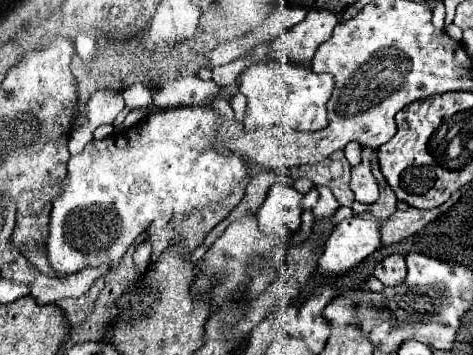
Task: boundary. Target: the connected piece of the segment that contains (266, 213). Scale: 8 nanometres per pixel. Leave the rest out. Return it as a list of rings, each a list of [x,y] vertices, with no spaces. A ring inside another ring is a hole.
[[[275,184],[257,212],[259,228],[271,232],[273,224],[281,222],[289,232],[295,232],[301,226],[301,198],[303,194],[293,186]]]

